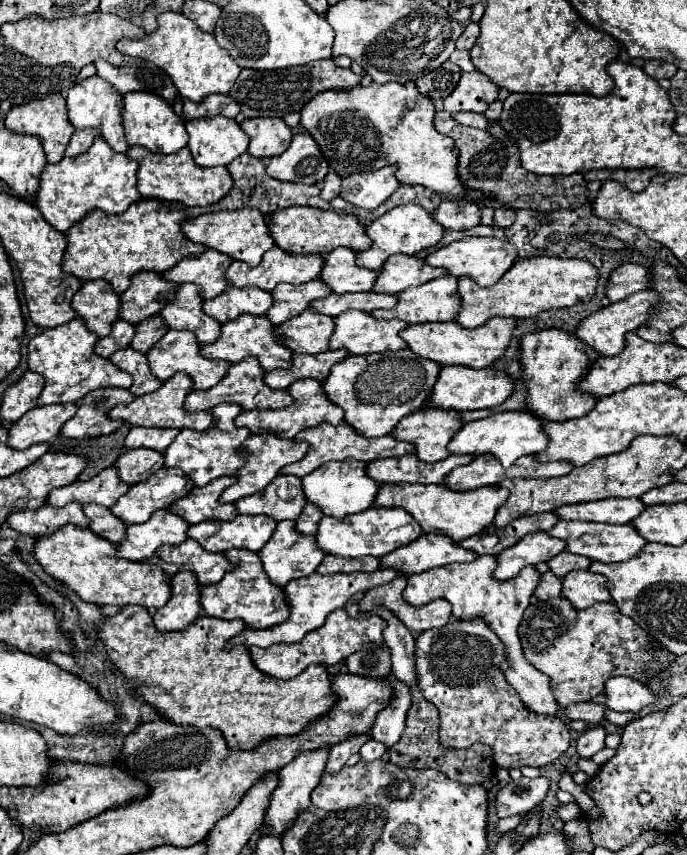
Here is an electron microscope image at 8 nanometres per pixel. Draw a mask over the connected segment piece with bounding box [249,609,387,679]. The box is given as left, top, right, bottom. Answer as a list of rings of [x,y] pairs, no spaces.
[[[337,609],[333,611],[325,625],[315,629],[313,633],[309,633],[305,639],[301,639],[297,645],[271,645],[269,649],[255,649],[249,647],[251,659],[255,663],[255,667],[275,679],[289,679],[299,675],[307,665],[311,663],[321,663],[321,665],[335,665],[343,659],[347,659],[347,655],[359,651],[359,649],[369,649],[371,645],[381,645],[383,643],[383,629],[387,627],[387,623],[377,617],[371,615],[367,619],[351,619],[345,609]]]

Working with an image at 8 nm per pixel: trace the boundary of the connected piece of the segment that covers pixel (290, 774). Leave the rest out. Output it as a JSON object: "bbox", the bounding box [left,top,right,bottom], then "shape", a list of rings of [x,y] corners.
{"bbox":[261,747,329,835],"shape":[[[319,747],[313,751],[303,751],[293,759],[293,763],[289,763],[285,769],[279,771],[279,787],[273,791],[271,805],[265,815],[265,823],[261,827],[261,835],[281,835],[285,827],[293,823],[295,815],[299,815],[299,811],[303,811],[309,805],[309,795],[319,785],[327,759],[329,759],[329,747]]]}

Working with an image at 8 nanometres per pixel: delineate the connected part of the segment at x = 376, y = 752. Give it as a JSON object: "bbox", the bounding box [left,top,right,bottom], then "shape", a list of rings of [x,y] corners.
{"bbox":[361,741,387,761],"shape":[[[369,741],[369,743],[365,743],[363,747],[361,747],[361,759],[363,761],[373,761],[373,759],[381,759],[381,755],[387,751],[387,747],[383,745],[383,743],[379,743],[379,741]]]}

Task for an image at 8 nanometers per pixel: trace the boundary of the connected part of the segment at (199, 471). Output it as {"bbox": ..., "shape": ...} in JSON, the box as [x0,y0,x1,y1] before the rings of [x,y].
{"bbox":[165,403,251,487],"shape":[[[221,403],[211,409],[213,425],[199,433],[199,431],[185,431],[181,429],[175,441],[167,447],[165,455],[165,467],[179,467],[183,473],[193,481],[195,487],[203,487],[209,481],[225,475],[235,475],[241,465],[245,465],[245,453],[241,451],[241,443],[251,433],[247,429],[235,427],[235,417],[241,413],[241,407],[233,407],[233,403]]]}

